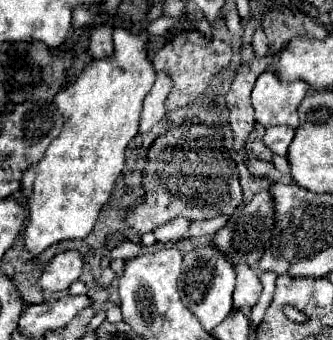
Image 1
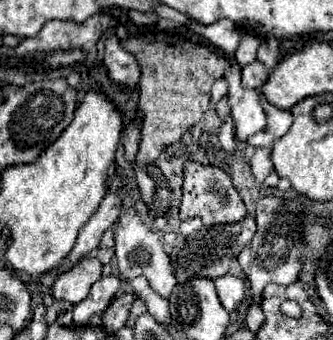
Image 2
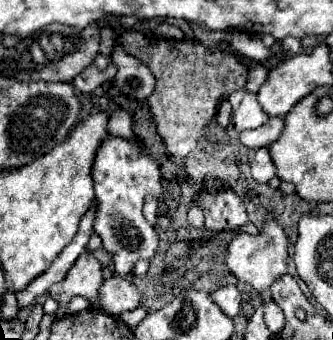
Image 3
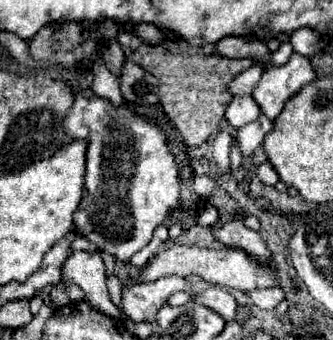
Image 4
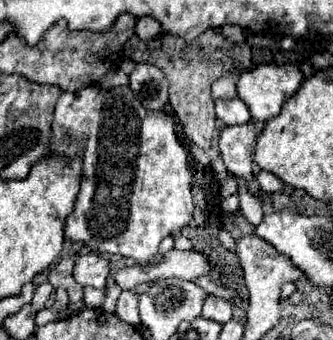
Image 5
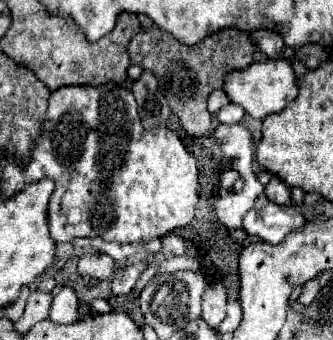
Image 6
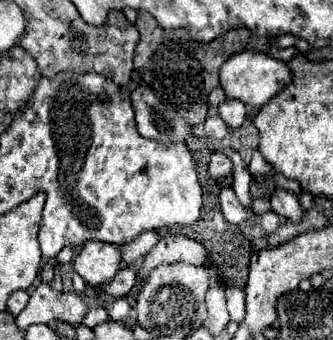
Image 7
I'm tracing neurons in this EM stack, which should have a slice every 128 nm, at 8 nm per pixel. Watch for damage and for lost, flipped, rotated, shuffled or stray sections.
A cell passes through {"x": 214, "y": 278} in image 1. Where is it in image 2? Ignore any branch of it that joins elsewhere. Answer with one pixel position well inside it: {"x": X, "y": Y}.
{"x": 197, "y": 313}

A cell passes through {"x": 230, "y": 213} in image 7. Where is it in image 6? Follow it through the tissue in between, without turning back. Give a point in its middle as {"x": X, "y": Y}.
{"x": 272, "y": 225}

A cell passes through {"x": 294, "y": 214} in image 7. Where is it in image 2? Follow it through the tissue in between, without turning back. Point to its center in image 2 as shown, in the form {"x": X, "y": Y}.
{"x": 262, "y": 166}

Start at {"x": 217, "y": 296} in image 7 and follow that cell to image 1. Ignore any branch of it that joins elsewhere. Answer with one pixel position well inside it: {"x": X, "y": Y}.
{"x": 248, "y": 291}

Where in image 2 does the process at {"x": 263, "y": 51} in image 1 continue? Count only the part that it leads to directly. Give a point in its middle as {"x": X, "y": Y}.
{"x": 255, "y": 74}

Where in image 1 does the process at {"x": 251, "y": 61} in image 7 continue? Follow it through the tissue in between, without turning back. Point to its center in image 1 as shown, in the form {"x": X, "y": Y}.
{"x": 323, "y": 64}

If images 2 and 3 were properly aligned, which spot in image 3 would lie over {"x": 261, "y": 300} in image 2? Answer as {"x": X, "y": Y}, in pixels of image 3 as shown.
{"x": 266, "y": 300}

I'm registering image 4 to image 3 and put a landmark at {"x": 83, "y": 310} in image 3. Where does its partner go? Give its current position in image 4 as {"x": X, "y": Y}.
{"x": 81, "y": 306}

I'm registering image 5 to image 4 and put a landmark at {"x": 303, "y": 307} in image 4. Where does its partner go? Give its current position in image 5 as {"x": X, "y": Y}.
{"x": 302, "y": 300}

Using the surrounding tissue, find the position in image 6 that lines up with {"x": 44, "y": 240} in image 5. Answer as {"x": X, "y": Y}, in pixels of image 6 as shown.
{"x": 43, "y": 241}

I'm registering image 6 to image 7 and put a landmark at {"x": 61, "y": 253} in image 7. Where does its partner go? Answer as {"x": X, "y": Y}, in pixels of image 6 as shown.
{"x": 64, "y": 253}

